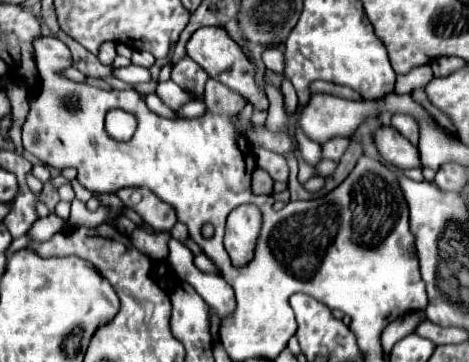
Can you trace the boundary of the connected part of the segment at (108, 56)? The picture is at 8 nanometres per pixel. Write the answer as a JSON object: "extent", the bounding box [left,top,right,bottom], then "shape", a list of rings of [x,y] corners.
{"extent":[98,43,116,65],"shape":[[[104,43],[102,47],[100,47],[100,53],[98,53],[98,59],[100,59],[100,63],[102,65],[112,65],[112,61],[114,61],[114,57],[116,57],[116,43]]]}

